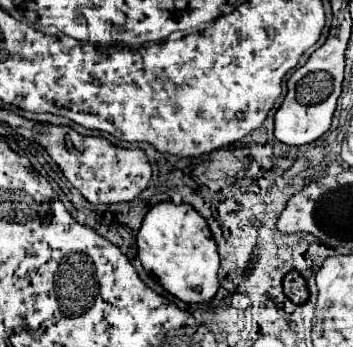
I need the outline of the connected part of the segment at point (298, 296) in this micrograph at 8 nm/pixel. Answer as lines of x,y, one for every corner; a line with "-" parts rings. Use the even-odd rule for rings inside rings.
290,271
284,275
284,281
282,281
282,287
284,287
284,295
296,303
296,305
302,305
308,301
308,285
304,281
304,277
298,273
298,271

